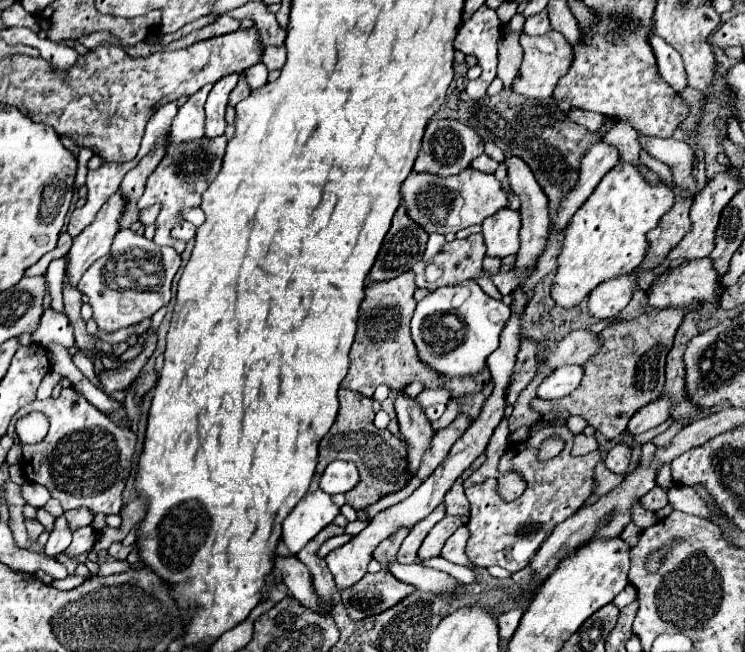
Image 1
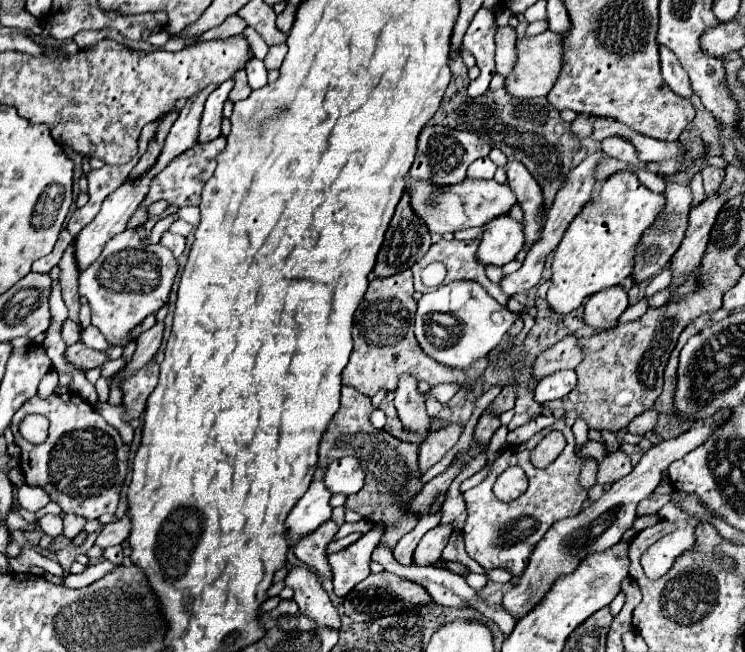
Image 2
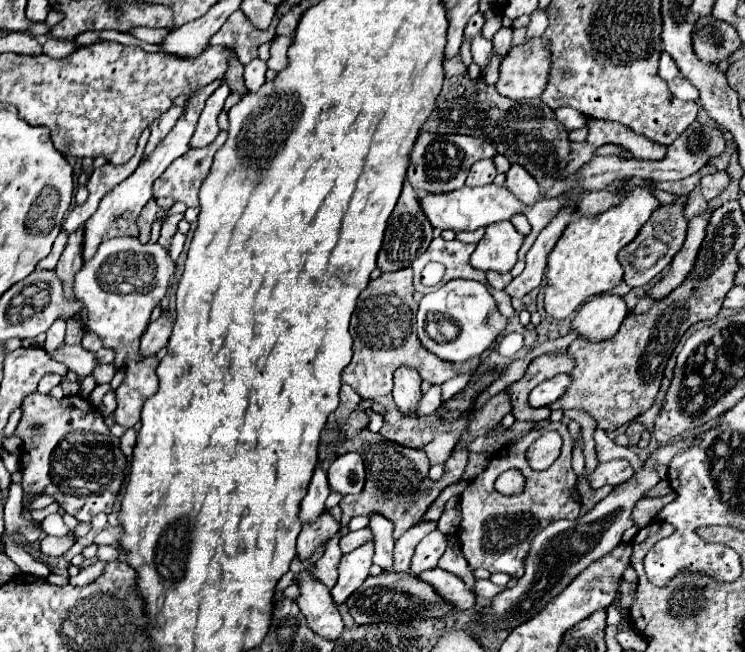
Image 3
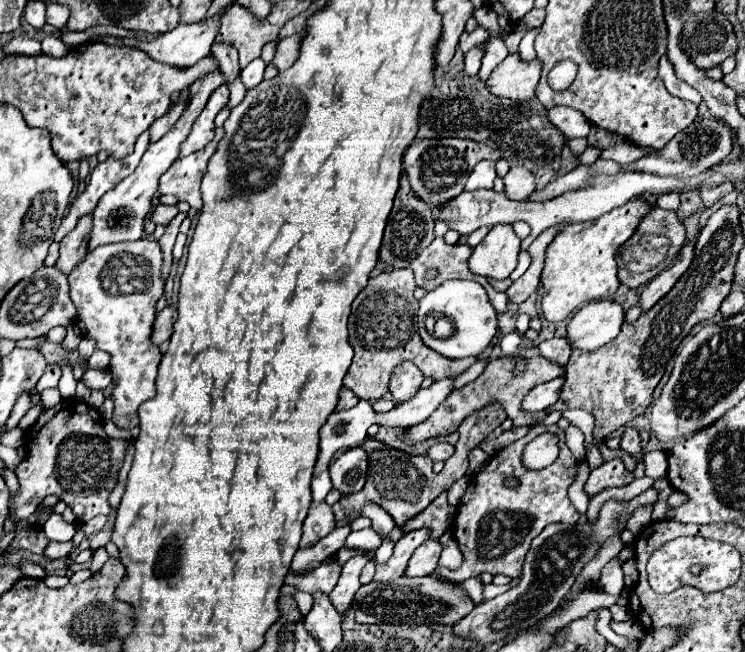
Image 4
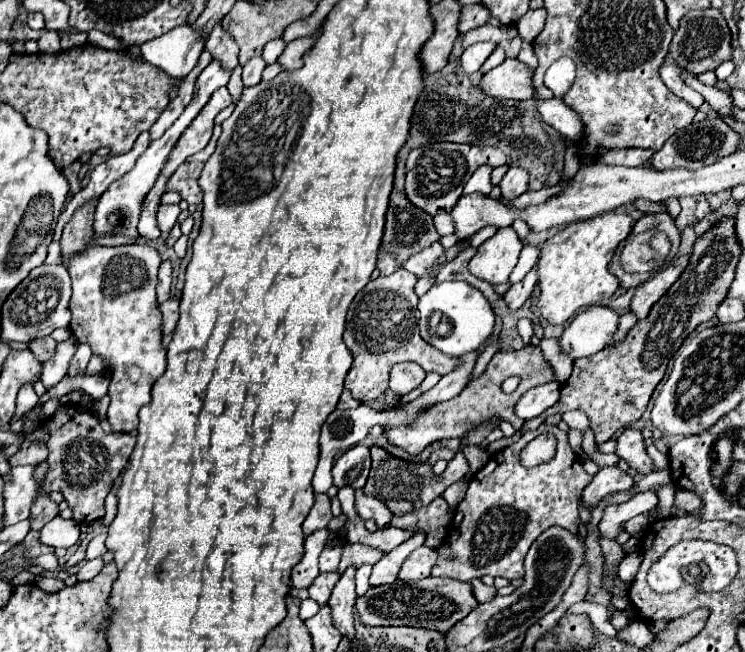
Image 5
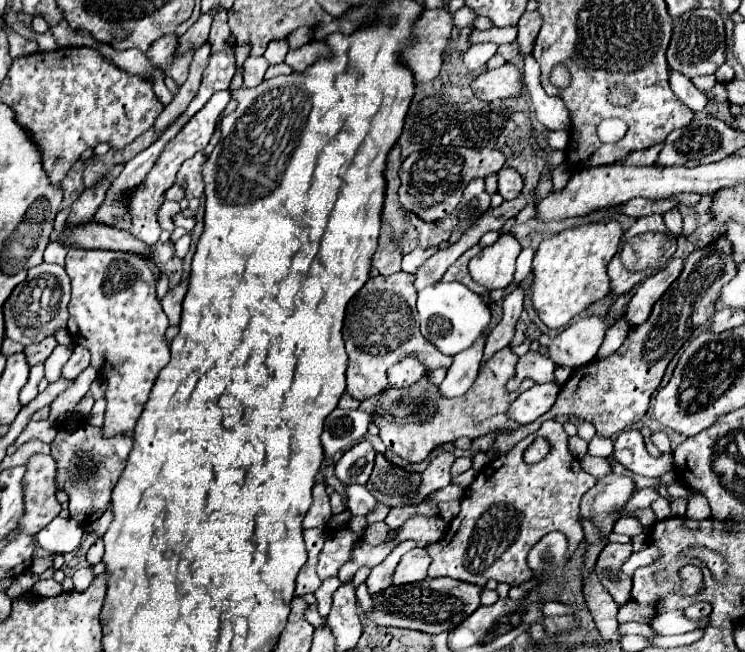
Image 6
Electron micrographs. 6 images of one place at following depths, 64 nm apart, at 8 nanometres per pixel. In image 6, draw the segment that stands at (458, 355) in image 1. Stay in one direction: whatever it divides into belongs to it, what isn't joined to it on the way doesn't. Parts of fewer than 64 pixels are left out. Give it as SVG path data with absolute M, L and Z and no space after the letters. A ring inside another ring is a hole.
M436 282L418 292L418 314L422 336L448 356L470 348L480 336L488 334L492 320L488 304L460 282Z

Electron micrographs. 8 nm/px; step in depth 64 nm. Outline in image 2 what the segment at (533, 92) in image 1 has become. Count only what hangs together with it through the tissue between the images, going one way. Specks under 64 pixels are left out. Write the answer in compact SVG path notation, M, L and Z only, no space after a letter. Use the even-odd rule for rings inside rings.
M546 30L538 36L526 36L518 40L518 62L512 70L512 74L506 78L506 92L516 98L536 98L546 96L552 86L556 84L556 76L562 68L562 56L564 56L564 44L560 40L560 34Z

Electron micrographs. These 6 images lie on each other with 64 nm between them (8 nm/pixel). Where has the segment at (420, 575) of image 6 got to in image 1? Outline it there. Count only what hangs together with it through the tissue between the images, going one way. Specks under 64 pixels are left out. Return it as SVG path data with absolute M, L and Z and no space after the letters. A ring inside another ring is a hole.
M444 516L444 520L440 520L430 534L426 536L426 540L422 542L420 550L418 550L418 558L432 558L432 556L440 556L440 550L444 546L444 542L456 532L458 526L462 526L464 522L460 520L460 516Z

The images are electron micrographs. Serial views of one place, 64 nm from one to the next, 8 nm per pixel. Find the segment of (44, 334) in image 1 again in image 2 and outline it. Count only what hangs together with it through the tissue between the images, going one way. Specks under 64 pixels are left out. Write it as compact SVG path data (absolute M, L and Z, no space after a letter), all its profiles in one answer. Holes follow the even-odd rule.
M64 320L64 324L62 324L62 340L68 344L68 346L72 346L72 344L76 344L78 340L80 340L80 334L78 334L78 326L72 322L72 320Z

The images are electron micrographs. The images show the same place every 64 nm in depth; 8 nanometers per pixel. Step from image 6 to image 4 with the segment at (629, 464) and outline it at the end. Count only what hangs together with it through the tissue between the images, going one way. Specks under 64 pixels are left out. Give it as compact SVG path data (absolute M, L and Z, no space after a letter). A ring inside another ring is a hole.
M626 428L626 432L622 434L622 444L620 446L624 450L628 450L632 456L642 460L642 454L640 454L640 436L636 434L636 428Z

